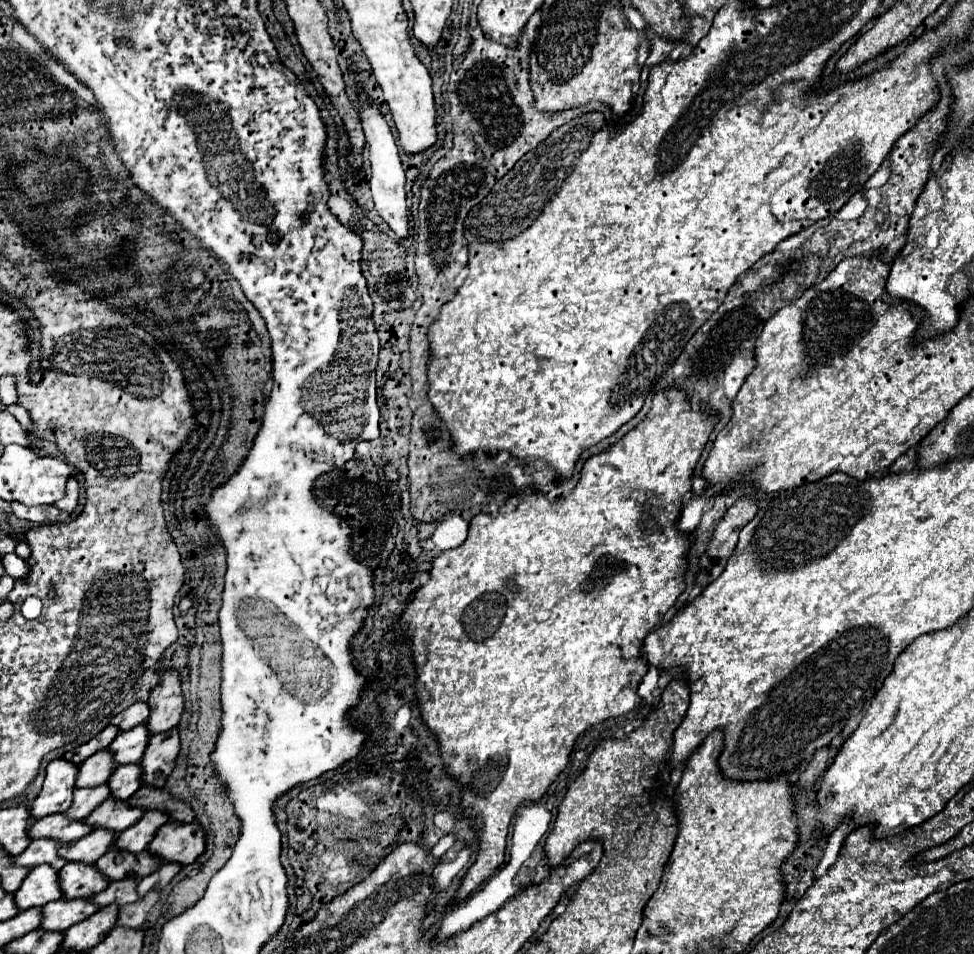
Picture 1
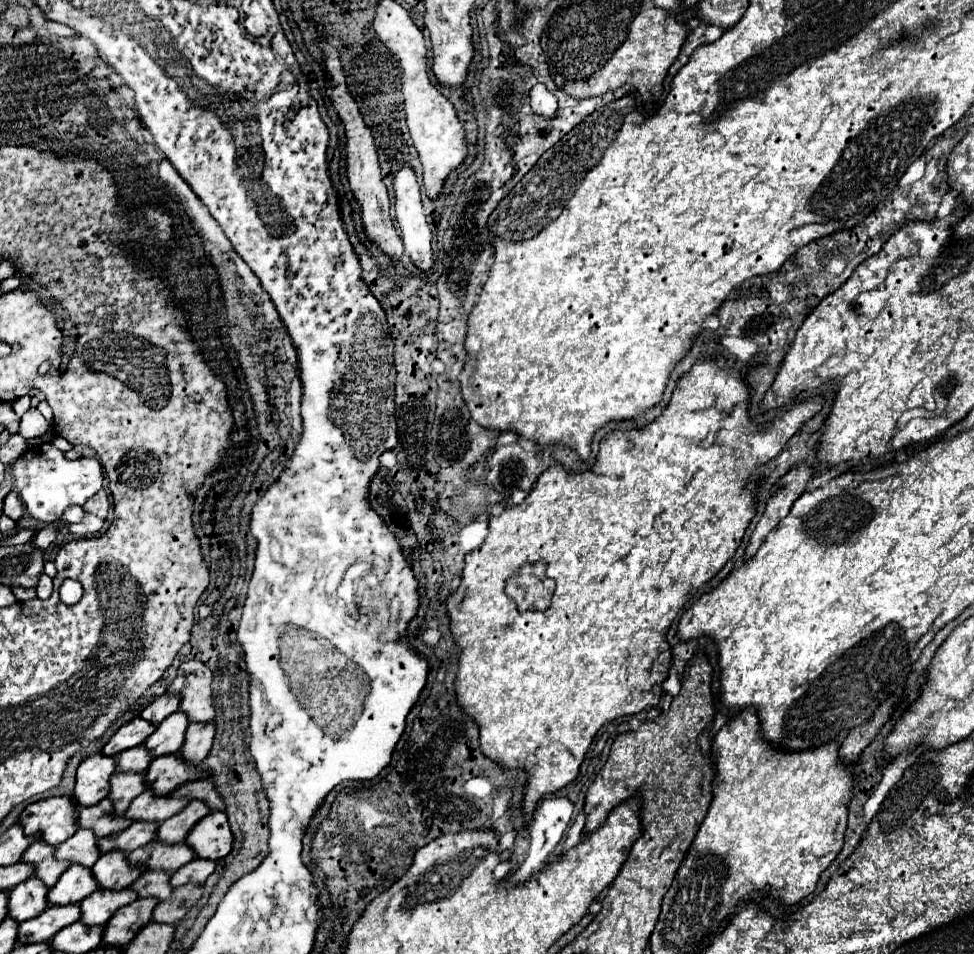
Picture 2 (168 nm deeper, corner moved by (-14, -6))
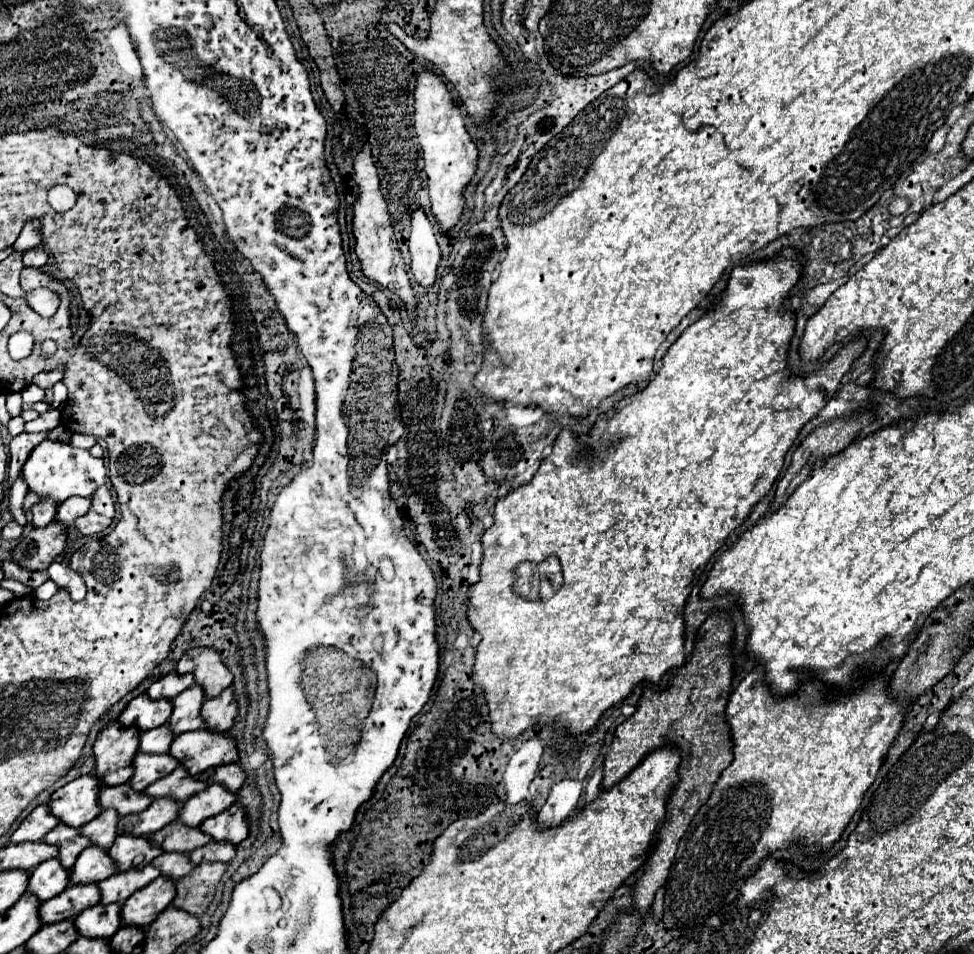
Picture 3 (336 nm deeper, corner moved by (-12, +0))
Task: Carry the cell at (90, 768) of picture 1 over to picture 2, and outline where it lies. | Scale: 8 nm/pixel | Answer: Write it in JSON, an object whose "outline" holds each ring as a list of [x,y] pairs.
{"outline":[[[138,745],[138,747],[132,747],[132,749],[126,749],[124,753],[118,755],[116,759],[116,771],[124,773],[124,771],[132,771],[132,773],[142,773],[148,769],[152,761],[152,755],[144,749],[144,745]]]}

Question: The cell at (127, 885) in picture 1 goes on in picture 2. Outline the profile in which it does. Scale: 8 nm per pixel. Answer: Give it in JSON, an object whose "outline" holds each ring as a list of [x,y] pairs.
{"outline":[[[146,871],[146,873],[142,873],[134,881],[132,891],[136,891],[140,899],[144,899],[144,897],[156,897],[156,899],[164,901],[172,893],[172,887],[168,885],[168,879],[170,879],[170,875],[164,873],[164,871]]]}

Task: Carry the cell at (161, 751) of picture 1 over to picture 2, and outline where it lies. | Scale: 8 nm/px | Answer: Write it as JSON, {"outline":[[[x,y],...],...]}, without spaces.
{"outline":[[[214,721],[208,723],[190,723],[186,729],[186,739],[180,749],[180,757],[186,765],[196,767],[210,751],[214,739]]]}

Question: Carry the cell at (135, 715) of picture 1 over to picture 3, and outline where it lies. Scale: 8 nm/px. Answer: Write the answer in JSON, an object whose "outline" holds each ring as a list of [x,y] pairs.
{"outline":[[[170,671],[170,673],[158,677],[158,679],[150,685],[148,695],[150,695],[152,699],[160,699],[160,697],[174,699],[178,693],[182,693],[184,689],[188,689],[192,683],[194,683],[194,677],[192,677],[192,675],[178,675],[176,671]]]}

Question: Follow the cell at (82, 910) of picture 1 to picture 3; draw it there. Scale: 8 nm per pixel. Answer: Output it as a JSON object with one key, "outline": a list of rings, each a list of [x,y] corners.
{"outline":[[[146,865],[144,869],[122,871],[118,875],[112,875],[110,879],[104,879],[102,883],[98,883],[100,893],[102,893],[102,903],[104,905],[118,903],[118,901],[124,903],[132,893],[136,893],[138,889],[152,883],[158,875],[160,875],[160,869]]]}

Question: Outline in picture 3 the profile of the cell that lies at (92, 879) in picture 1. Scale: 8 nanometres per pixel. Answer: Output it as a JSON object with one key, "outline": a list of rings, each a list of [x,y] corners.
{"outline":[[[118,835],[108,853],[118,863],[120,871],[128,871],[128,869],[142,869],[164,851],[158,847],[158,843],[150,843],[148,837]]]}

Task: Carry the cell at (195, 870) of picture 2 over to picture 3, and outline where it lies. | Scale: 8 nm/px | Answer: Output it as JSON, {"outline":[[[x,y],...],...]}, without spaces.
{"outline":[[[210,841],[208,845],[196,849],[190,857],[198,865],[202,861],[232,861],[236,855],[236,845],[234,843],[214,843]]]}

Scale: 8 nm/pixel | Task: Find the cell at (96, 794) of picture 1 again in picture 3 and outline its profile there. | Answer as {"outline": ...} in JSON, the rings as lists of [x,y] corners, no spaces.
{"outline":[[[138,753],[134,759],[134,775],[128,781],[136,791],[144,791],[150,783],[166,777],[170,771],[174,771],[180,763],[172,759],[170,753],[162,755],[150,755],[150,753]]]}

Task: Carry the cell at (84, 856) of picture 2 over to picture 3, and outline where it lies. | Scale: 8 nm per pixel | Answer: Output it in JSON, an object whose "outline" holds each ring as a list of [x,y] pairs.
{"outline":[[[104,809],[96,819],[86,823],[82,827],[82,835],[86,835],[92,843],[110,849],[116,839],[116,827],[118,827],[118,813],[114,809]]]}

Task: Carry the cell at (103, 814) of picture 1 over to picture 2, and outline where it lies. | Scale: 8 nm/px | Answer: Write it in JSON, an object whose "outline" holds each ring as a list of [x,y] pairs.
{"outline":[[[144,791],[142,795],[138,795],[130,803],[130,807],[124,813],[124,817],[132,819],[132,821],[148,821],[148,823],[160,825],[162,821],[166,821],[172,815],[176,815],[178,811],[182,811],[186,805],[188,805],[188,799],[156,797],[154,793]]]}

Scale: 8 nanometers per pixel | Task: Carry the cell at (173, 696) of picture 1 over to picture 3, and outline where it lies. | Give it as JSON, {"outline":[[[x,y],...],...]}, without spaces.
{"outline":[[[194,647],[186,651],[178,661],[176,671],[182,675],[194,673],[194,681],[204,687],[206,697],[220,695],[220,691],[226,689],[234,679],[234,675],[222,663],[218,651],[212,647]]]}

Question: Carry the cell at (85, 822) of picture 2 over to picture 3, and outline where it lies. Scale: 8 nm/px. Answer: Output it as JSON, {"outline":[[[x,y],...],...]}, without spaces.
{"outline":[[[128,783],[116,787],[104,787],[100,791],[100,805],[102,809],[114,807],[120,815],[132,815],[144,811],[154,799],[142,795],[142,791],[134,791]]]}

